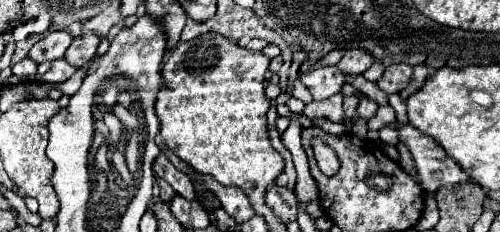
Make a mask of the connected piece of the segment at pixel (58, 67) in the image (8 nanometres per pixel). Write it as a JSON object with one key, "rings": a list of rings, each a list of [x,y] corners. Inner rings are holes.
{"rings":[[[62,57],[62,59],[52,61],[50,71],[48,71],[40,81],[42,81],[42,83],[62,83],[62,81],[70,79],[74,71],[76,71],[76,69],[74,69],[70,63],[66,63],[64,57]]]}

